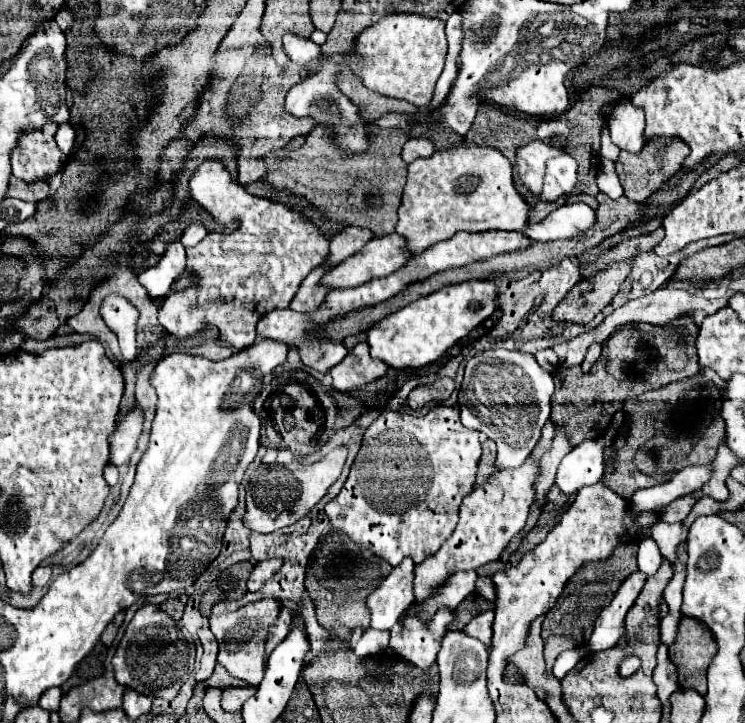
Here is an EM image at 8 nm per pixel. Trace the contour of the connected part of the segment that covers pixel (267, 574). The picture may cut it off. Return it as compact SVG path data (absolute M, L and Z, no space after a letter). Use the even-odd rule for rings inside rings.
M279 559L259 561L259 563L255 565L255 569L253 569L249 581L247 581L247 589L249 589L249 591L259 591L259 589L263 587L263 583L265 583L267 579L271 579L279 569L281 569Z

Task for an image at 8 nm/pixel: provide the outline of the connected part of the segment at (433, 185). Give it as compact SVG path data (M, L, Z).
M465 145L433 153L409 165L403 199L399 205L395 233L407 237L411 255L423 253L429 245L453 237L457 231L481 233L491 229L523 231L529 205L513 185L511 163L493 147Z

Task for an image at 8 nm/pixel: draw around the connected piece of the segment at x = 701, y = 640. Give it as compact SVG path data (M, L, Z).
M695 619L679 621L677 639L669 645L669 659L679 667L679 687L707 693L707 667L717 653L715 639Z

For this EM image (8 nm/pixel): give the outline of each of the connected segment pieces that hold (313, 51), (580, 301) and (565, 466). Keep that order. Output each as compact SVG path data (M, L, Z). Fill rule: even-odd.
M287 33L283 37L283 51L289 59L297 59L297 63L309 63L321 55L321 49L311 39L305 39L295 33Z
M631 261L609 265L605 271L577 283L567 297L553 309L551 319L557 323L589 323L603 307L611 303L619 285L629 273Z
M585 439L563 457L555 485L561 493L573 495L585 485L599 483L603 467L603 439Z

